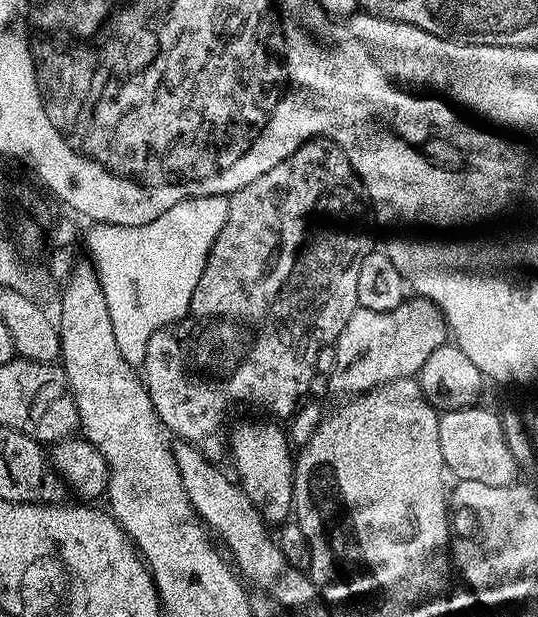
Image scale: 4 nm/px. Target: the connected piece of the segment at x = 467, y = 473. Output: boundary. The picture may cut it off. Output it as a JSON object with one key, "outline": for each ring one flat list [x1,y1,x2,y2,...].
{"outline":[[474,406,443,412,439,415,439,450,443,450,443,462,450,477,467,482,483,482,483,486,507,486,518,483,519,467,508,450,500,415,489,408]]}

